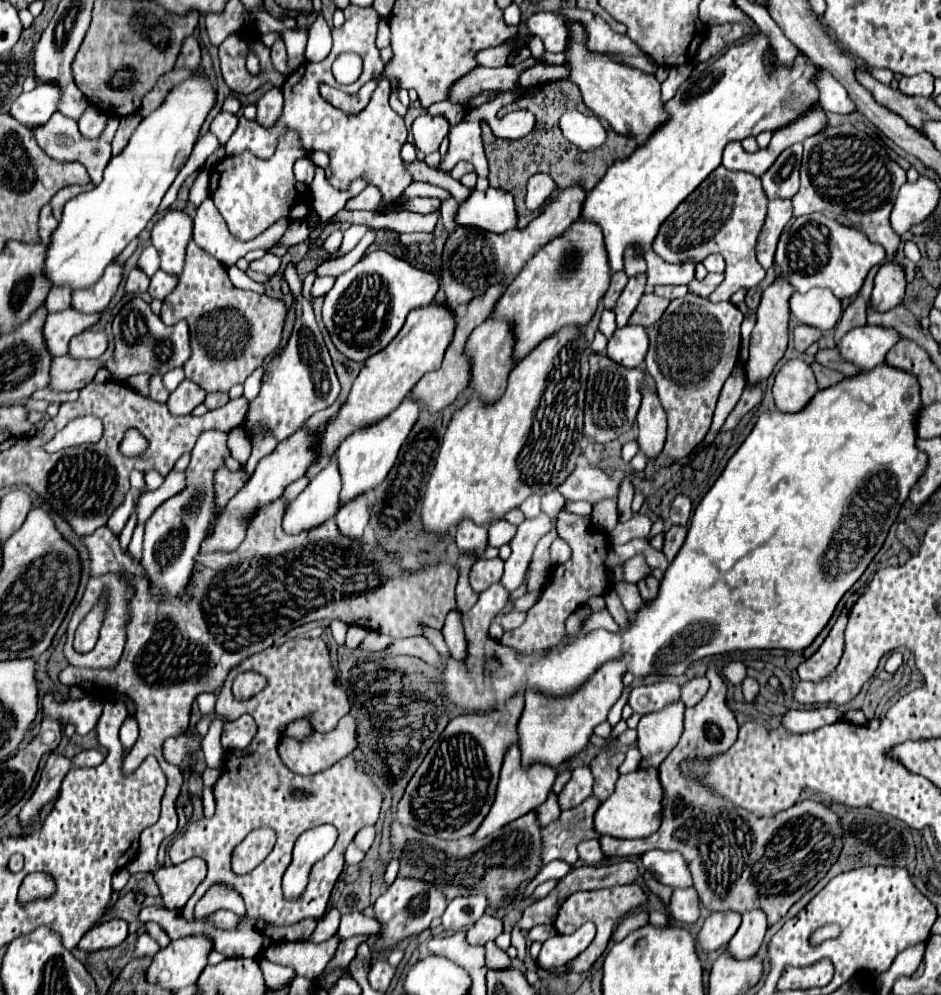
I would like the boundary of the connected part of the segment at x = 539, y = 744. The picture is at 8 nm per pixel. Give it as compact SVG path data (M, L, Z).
M629 657L619 661L605 663L579 691L565 697L545 697L537 691L525 693L525 709L517 723L519 735L519 751L521 751L521 765L531 767L535 763L559 767L571 755L583 751L589 745L593 729L607 721L607 713L621 697L623 683L621 675L627 671Z

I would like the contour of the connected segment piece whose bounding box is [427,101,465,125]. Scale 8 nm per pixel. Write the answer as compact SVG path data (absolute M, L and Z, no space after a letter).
M449 101L433 103L431 107L427 107L427 113L431 113L431 115L441 113L441 115L445 115L445 117L449 119L449 123L451 123L451 125L459 123L459 121L465 117L465 109L463 109L463 107L459 107L459 105L453 105L453 103L449 103Z

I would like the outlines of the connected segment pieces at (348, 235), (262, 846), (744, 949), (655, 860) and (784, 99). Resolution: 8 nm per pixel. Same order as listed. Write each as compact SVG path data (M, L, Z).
M352 225L343 232L343 240L339 249L339 254L344 255L350 252L367 233L368 227L365 225Z
M255 829L233 849L233 869L243 875L253 871L273 849L275 833L271 829Z
M747 911L743 915L743 921L741 921L741 927L737 929L737 933L733 935L733 939L727 943L727 953L733 957L733 959L747 959L747 957L753 957L759 947L761 947L761 941L765 937L765 931L767 931L767 919L765 919L765 913L763 911Z
M655 849L643 853L641 861L659 883L669 887L691 887L691 871L683 853Z
M761 33L741 45L729 47L713 63L693 67L675 97L665 103L667 121L627 159L617 159L587 193L581 219L601 227L613 273L623 271L627 247L635 247L639 257L651 249L663 219L721 165L721 153L729 141L741 141L761 131L775 131L819 101L819 93L811 83L815 65L807 57L797 57L793 69L785 69L775 61L775 69L765 71L763 51L767 47L769 39Z

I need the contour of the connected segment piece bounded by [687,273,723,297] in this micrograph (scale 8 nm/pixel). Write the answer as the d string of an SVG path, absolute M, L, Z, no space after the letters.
M709 273L703 281L693 279L687 287L689 287L689 291L693 291L693 293L697 293L697 295L701 295L701 297L709 297L709 295L713 293L713 289L715 289L721 281L723 281L723 275L719 275L719 273Z

